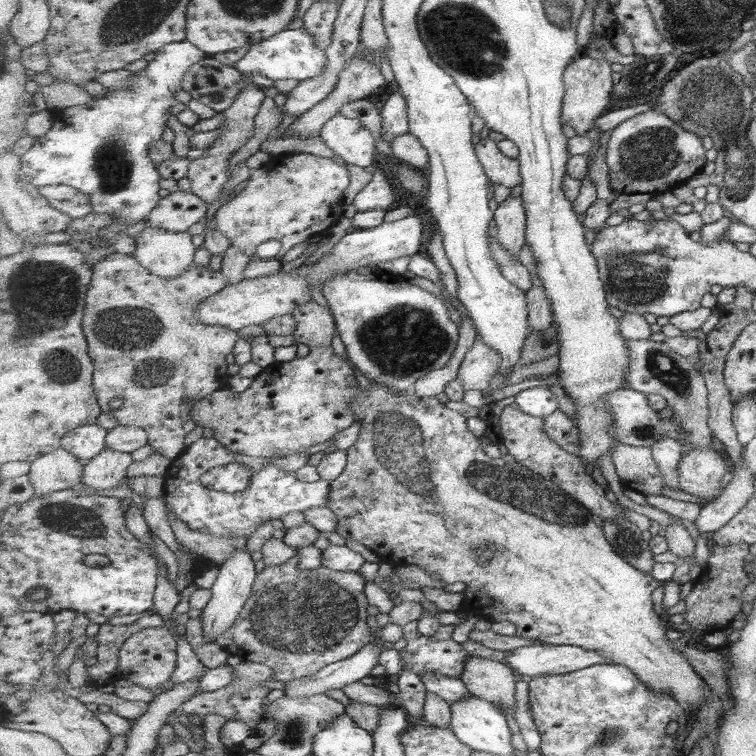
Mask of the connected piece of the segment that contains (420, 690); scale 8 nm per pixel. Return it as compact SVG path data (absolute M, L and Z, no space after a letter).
M403 669L398 676L397 684L399 686L399 706L407 711L410 722L418 718L424 719L424 706L428 690L421 676L414 673L414 670Z

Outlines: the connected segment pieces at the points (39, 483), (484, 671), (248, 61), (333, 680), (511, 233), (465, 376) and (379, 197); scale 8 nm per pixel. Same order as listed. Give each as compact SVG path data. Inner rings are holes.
M63 447L32 462L28 474L35 486L35 498L76 489L82 484L83 464L72 452Z
M473 655L465 661L460 679L473 695L493 702L499 708L505 708L506 713L513 714L515 684L520 678L521 675L503 661Z
M285 30L261 44L253 44L247 55L233 64L233 68L246 75L263 74L273 81L294 79L301 82L323 75L326 59L326 52L317 48L317 41L307 30Z
M370 642L368 646L345 661L324 666L319 673L312 676L287 681L284 683L284 695L295 698L328 694L333 689L345 688L348 684L359 682L365 676L369 677L377 664L379 664L379 647Z
M523 197L506 198L494 211L496 235L501 244L515 257L526 245L528 214Z
M481 336L477 337L471 350L460 366L458 378L463 381L466 390L487 390L493 376L500 372L503 357L491 348Z
M376 169L373 179L361 189L355 196L352 205L358 211L368 211L373 209L389 210L391 204L397 200L397 194L393 192L395 186L391 178L385 176L387 172Z

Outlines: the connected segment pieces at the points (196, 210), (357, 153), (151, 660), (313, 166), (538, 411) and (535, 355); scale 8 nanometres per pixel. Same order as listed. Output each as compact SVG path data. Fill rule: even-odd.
M190 190L170 192L149 212L146 222L151 228L187 232L203 220L209 206L210 203Z
M341 113L324 124L320 137L336 156L363 168L371 166L378 154L376 134Z
M152 627L141 630L129 637L120 648L119 664L122 678L147 690L158 688L173 676L177 666L178 640L167 627Z
M287 154L274 158L253 171L246 187L229 202L217 210L213 223L215 228L223 231L232 244L243 249L252 259L257 257L257 246L269 240L281 242L281 249L275 256L277 260L308 238L330 229L343 216L345 204L343 192L349 188L351 176L345 165L337 164L333 158L315 156L315 154Z
M538 386L525 389L515 396L515 402L527 414L547 418L561 408L559 399L555 398L550 387Z
M553 323L547 330L530 330L528 340L521 351L521 364L533 364L559 355L560 330L557 323Z

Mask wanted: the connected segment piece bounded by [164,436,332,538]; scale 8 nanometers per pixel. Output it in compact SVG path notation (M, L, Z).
M202 437L191 443L183 454L172 461L165 478L165 500L168 515L179 516L189 528L201 533L211 533L218 537L251 536L253 532L267 523L278 524L281 516L289 512L306 512L315 508L329 507L329 494L332 484L325 480L318 482L303 482L297 478L296 471L280 468L278 465L267 463L262 469L255 471L249 490L243 494L226 494L208 490L201 483L201 477L213 468L235 462L235 454L223 446L215 437Z

